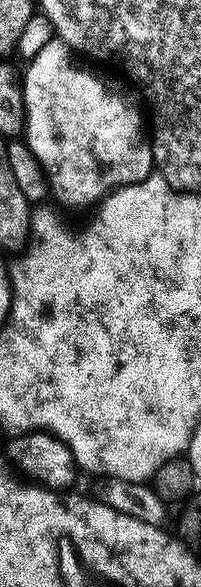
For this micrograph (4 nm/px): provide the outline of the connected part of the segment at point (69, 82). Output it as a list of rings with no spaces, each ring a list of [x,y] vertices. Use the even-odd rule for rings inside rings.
[[[53,39],[46,43],[36,57],[27,62],[28,70],[23,70],[22,84],[24,86],[24,112],[26,114],[26,147],[36,156],[40,163],[40,168],[52,180],[52,185],[64,197],[69,197],[72,201],[86,201],[88,199],[97,200],[100,196],[110,193],[113,189],[119,189],[121,185],[133,185],[139,181],[145,181],[153,172],[154,162],[152,159],[152,142],[149,134],[146,132],[146,121],[140,118],[140,113],[128,101],[123,101],[116,93],[111,93],[104,86],[104,81],[100,77],[95,77],[88,69],[83,69],[80,65],[72,65],[73,50],[70,49],[63,41]]]

